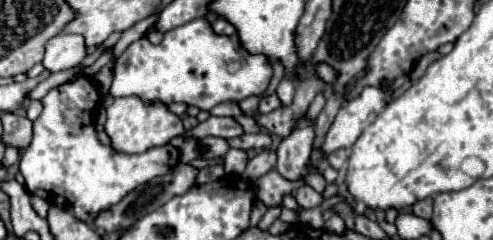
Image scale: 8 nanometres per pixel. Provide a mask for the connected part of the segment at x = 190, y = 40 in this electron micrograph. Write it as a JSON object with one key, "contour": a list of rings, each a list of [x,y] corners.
{"contour":[[[197,18],[165,32],[159,46],[153,46],[147,38],[133,42],[115,62],[111,96],[137,96],[145,104],[183,102],[211,110],[221,102],[241,102],[247,96],[265,92],[271,74],[265,56],[247,54],[237,36],[219,36],[211,30],[207,18]]]}

